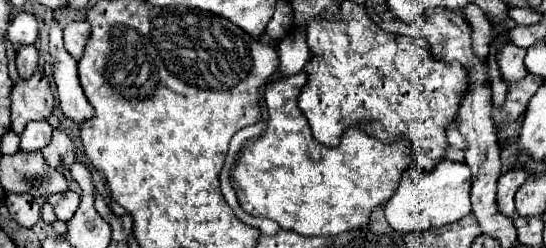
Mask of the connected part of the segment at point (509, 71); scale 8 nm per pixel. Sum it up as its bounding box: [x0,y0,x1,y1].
[497,43,527,81]

